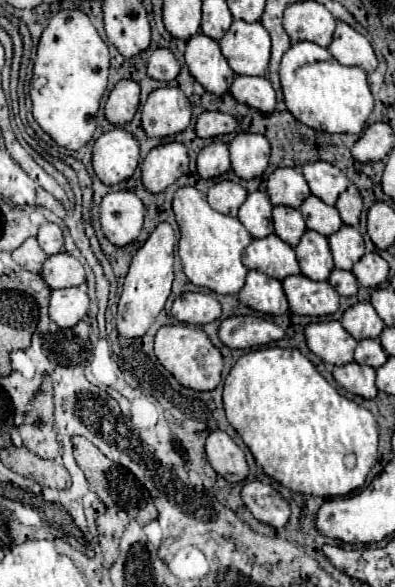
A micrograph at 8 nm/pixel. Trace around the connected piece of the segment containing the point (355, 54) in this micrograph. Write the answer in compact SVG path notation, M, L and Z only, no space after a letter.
M346 22L336 24L334 40L328 46L328 50L340 64L346 64L346 66L360 66L366 72L372 72L378 66L376 54L372 50L368 38L362 36L360 32L356 32Z

